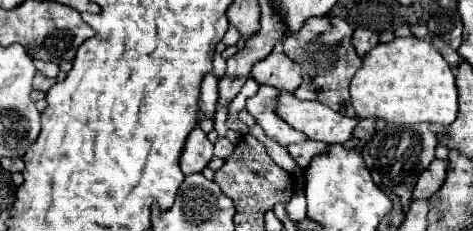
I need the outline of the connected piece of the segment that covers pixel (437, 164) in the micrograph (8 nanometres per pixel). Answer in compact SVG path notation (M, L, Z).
M434 158L428 166L428 170L424 170L416 182L416 188L412 192L412 198L430 198L442 184L448 172L448 162L446 160L438 160Z

